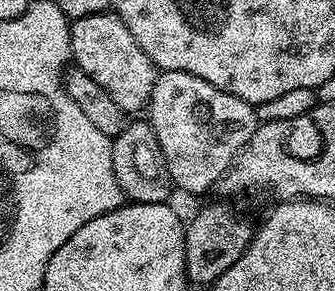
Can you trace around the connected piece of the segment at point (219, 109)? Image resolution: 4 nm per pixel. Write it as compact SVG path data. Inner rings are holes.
M160 71L157 74L154 93L146 108L146 119L152 124L158 145L162 145L162 157L166 157L166 169L172 178L173 188L188 195L204 195L211 187L213 190L258 126L253 104L210 85L210 81L202 81L202 77L181 71Z

